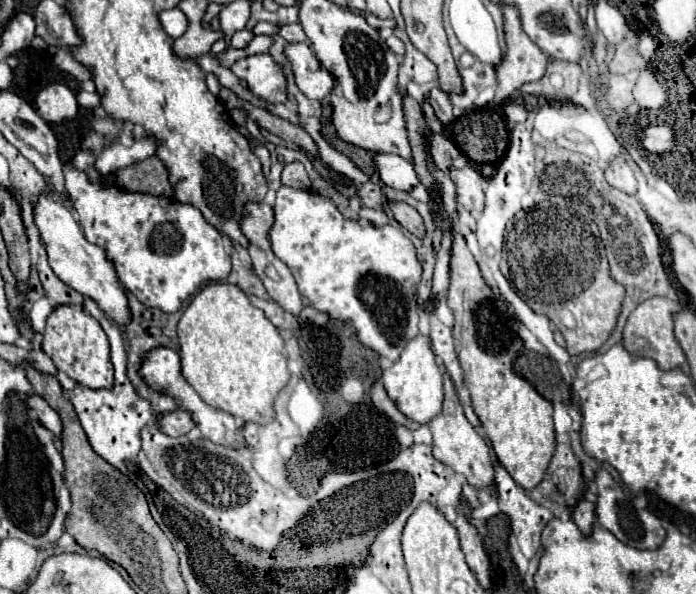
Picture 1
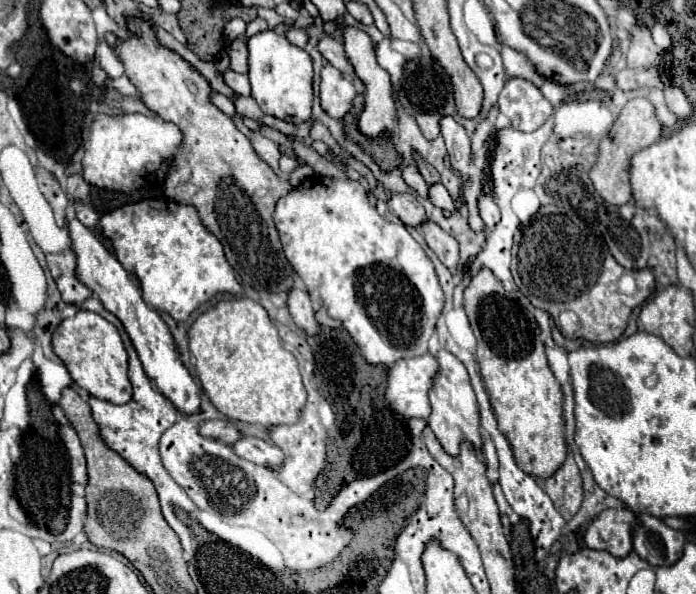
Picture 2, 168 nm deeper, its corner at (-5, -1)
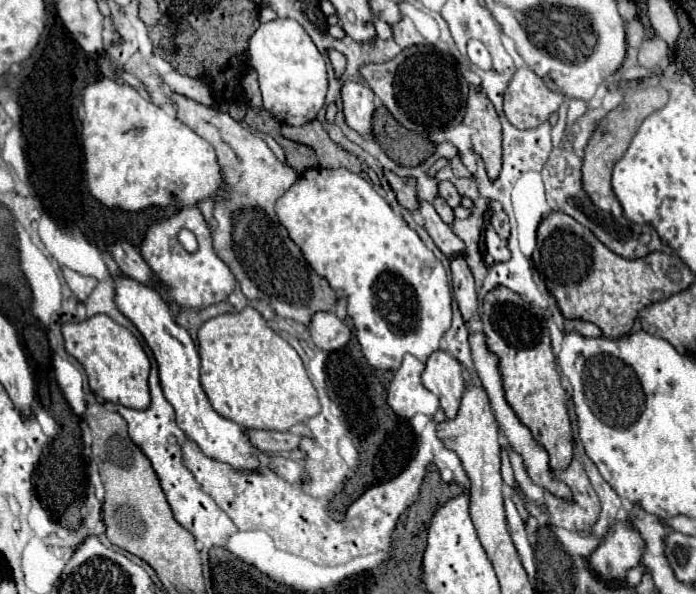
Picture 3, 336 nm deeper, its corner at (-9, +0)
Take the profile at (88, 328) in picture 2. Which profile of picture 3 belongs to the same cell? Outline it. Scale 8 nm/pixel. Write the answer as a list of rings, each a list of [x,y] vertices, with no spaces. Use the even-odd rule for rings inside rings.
[[[97,314],[89,320],[83,322],[69,322],[63,328],[63,338],[65,338],[65,350],[75,356],[85,372],[91,390],[105,398],[107,402],[121,404],[127,408],[135,410],[145,410],[149,408],[151,394],[149,394],[149,370],[151,362],[139,344],[139,340],[129,332],[125,326],[113,322],[105,314]]]

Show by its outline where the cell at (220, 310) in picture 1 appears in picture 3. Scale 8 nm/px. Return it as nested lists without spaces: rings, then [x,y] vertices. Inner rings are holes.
[[[245,308],[237,314],[223,314],[205,322],[199,330],[199,358],[201,358],[201,386],[217,414],[237,422],[243,428],[287,432],[293,424],[301,424],[321,412],[317,392],[305,372],[301,356],[277,332],[273,332],[265,318],[255,308]]]

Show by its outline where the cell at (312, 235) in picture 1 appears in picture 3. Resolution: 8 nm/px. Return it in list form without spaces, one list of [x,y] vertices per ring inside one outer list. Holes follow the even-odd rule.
[[[309,168],[309,170],[303,172],[303,174],[299,176],[299,180],[277,200],[275,212],[277,212],[279,220],[281,220],[281,224],[287,228],[291,240],[301,248],[303,256],[305,256],[307,262],[313,266],[313,270],[315,270],[319,276],[327,278],[327,282],[331,284],[333,290],[343,290],[343,294],[347,296],[347,312],[349,312],[349,316],[353,318],[353,324],[355,324],[355,328],[357,328],[357,340],[359,340],[359,344],[361,344],[361,350],[363,350],[367,362],[369,362],[373,368],[377,368],[377,370],[397,370],[397,368],[401,366],[401,360],[403,360],[405,354],[413,354],[415,358],[419,358],[421,362],[425,362],[425,360],[429,358],[429,354],[439,348],[441,334],[445,334],[447,328],[451,326],[451,302],[453,302],[445,268],[443,268],[443,264],[435,258],[435,254],[423,244],[423,240],[417,236],[417,232],[407,226],[407,222],[403,220],[403,216],[401,216],[401,214],[395,214],[395,212],[391,210],[391,206],[373,190],[373,186],[371,186],[365,178],[353,174],[353,172],[345,170],[345,168],[337,168],[337,170],[329,170],[329,168]]]

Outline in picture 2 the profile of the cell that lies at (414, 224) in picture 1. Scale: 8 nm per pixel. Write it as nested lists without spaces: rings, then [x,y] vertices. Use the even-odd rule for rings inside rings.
[[[425,221],[419,225],[419,231],[423,233],[427,245],[435,251],[435,255],[439,257],[439,261],[449,267],[449,271],[455,271],[457,261],[459,261],[459,245],[457,241],[447,235],[437,223],[433,221]]]

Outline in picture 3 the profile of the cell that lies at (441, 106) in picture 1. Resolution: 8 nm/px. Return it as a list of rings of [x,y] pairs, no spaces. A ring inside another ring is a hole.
[[[491,226],[485,230],[485,244],[487,244],[487,254],[491,256],[493,262],[507,262],[511,258],[507,242],[501,240]]]

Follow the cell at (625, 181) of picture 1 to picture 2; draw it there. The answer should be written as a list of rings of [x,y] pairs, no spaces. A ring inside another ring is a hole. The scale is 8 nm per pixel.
[[[633,99],[625,105],[609,135],[599,145],[597,165],[591,169],[591,179],[599,195],[611,205],[623,205],[633,199],[633,187],[629,187],[629,159],[641,151],[641,147],[649,147],[661,137],[661,123],[655,117],[653,105],[647,99]]]

